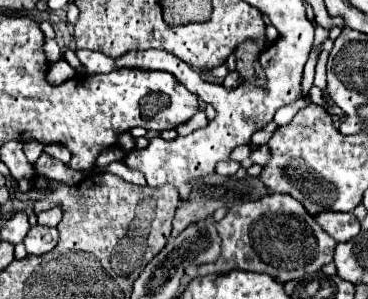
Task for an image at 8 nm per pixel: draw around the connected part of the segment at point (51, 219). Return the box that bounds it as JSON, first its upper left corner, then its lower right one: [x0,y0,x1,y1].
[37,207,63,227]

